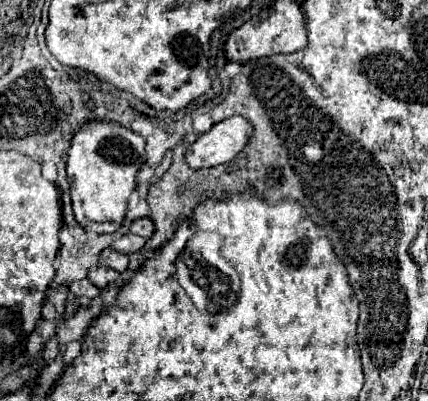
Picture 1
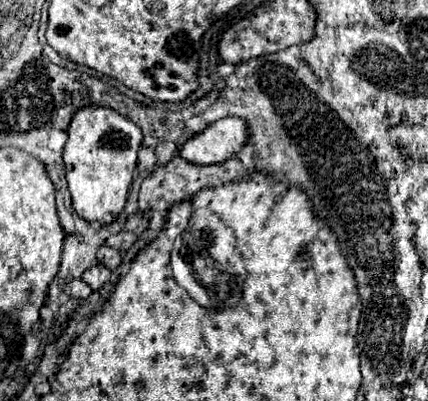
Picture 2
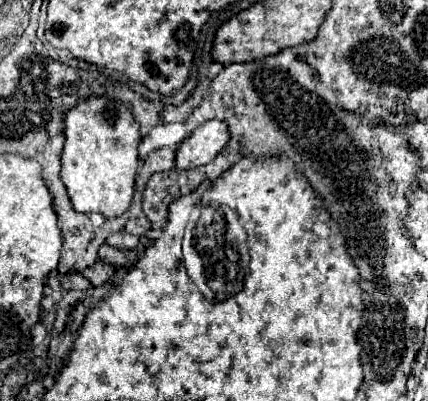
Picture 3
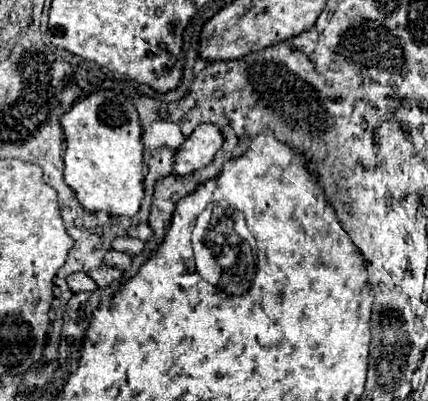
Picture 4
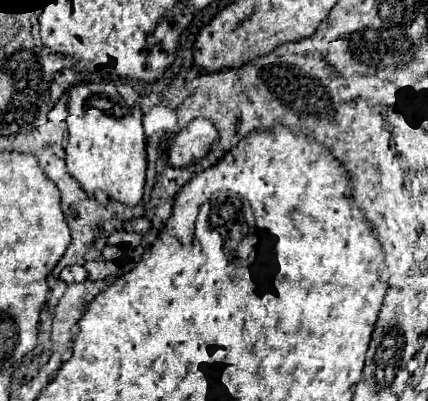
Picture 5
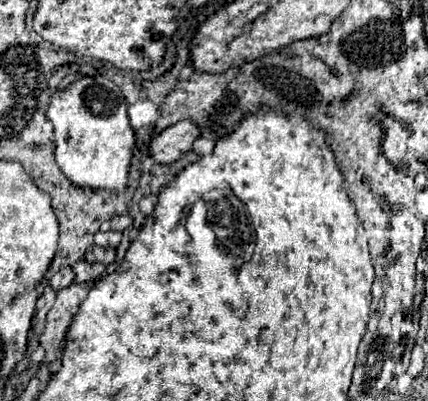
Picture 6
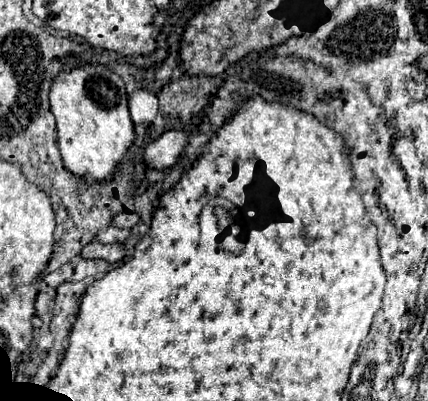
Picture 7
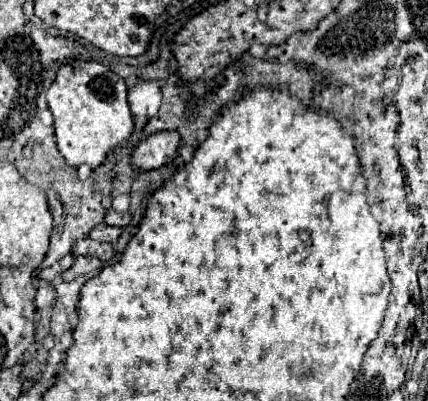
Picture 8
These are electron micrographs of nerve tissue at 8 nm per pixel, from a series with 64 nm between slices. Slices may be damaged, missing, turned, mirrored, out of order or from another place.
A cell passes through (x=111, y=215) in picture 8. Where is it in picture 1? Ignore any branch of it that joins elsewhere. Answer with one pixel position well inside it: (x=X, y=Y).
(x=144, y=227)

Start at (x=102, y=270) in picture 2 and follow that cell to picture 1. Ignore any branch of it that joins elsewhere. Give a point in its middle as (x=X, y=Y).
(x=102, y=276)

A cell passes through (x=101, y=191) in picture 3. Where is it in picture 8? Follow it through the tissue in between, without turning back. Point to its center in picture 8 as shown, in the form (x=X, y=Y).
(x=91, y=110)

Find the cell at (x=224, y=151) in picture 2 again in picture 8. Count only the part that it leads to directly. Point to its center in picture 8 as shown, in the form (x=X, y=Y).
(x=160, y=149)

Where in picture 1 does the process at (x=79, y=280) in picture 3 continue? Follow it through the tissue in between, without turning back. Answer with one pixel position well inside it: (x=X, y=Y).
(x=85, y=288)

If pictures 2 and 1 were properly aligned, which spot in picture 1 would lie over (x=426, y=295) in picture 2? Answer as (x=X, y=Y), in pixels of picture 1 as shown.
(x=425, y=293)

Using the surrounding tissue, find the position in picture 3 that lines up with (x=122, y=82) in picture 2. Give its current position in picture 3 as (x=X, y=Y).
(x=125, y=81)

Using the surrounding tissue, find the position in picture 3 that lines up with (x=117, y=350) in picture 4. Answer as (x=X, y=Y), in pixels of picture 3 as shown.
(x=109, y=345)

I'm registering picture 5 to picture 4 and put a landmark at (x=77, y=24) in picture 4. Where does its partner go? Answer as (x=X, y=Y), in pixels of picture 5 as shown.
(x=70, y=29)

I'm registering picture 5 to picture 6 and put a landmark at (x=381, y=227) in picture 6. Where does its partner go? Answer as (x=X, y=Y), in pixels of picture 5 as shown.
(x=405, y=234)

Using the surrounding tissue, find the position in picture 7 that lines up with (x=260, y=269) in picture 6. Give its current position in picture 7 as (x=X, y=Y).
(x=254, y=270)

